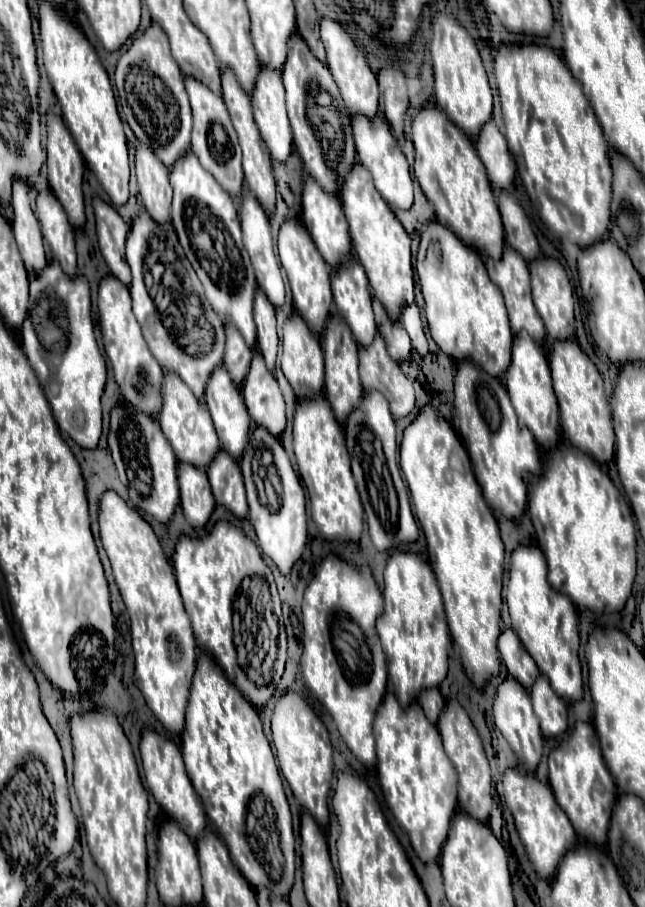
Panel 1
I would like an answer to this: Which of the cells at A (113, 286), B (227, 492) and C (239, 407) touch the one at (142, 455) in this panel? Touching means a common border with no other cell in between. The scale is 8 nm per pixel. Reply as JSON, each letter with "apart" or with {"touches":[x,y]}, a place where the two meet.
{"A":{"touches":[138,409]},"B":"apart","C":"apart"}

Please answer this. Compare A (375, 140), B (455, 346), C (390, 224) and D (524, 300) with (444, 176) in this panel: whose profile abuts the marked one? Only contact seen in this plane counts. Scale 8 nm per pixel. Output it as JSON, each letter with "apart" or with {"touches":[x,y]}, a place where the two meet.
{"A":{"touches":[412,173]},"B":{"touches":[458,237]},"C":"apart","D":{"touches":[494,257]}}

